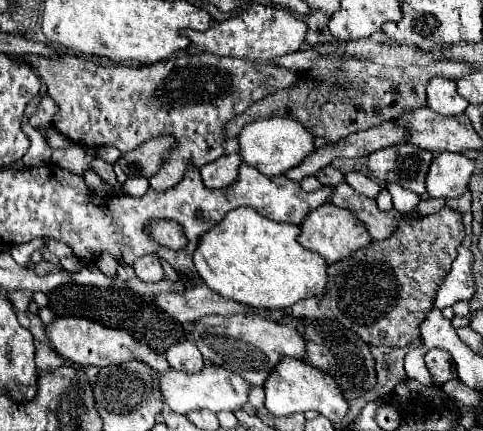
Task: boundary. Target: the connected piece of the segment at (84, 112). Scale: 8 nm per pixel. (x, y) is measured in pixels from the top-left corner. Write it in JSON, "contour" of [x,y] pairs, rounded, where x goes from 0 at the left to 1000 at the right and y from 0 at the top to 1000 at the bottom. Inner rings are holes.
{"contour":[[[433,123],[383,128],[383,132],[358,128],[333,137],[329,146],[296,151],[296,155],[259,155],[259,151],[213,155],[205,146],[159,142],[159,137],[130,137],[130,146],[122,146],[122,137],[97,137],[97,146],[77,146],[77,165],[85,183],[97,193],[101,225],[122,248],[122,262],[110,276],[110,295],[159,336],[176,336],[176,341],[238,336],[246,350],[271,350],[288,341],[288,332],[300,332],[321,313],[366,318],[366,336],[362,346],[350,350],[350,369],[346,378],[337,378],[337,392],[329,392],[329,401],[321,401],[308,415],[321,443],[342,443],[362,425],[371,425],[371,415],[391,387],[416,387],[424,378],[453,369],[466,341],[462,290],[478,271],[503,262],[520,239],[561,220],[561,211],[569,216],[586,202],[607,202],[619,188],[619,174],[590,155],[553,151],[516,137],[449,132]]]}

